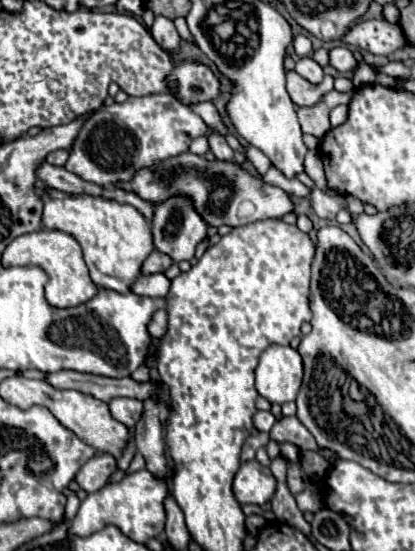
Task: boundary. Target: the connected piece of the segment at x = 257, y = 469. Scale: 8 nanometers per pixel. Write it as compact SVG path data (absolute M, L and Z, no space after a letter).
M258 460L242 462L240 470L234 476L234 496L240 504L258 504L264 506L272 500L276 492L276 478L268 466L262 466Z

